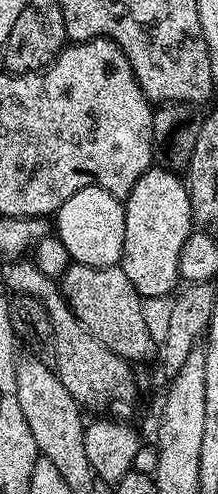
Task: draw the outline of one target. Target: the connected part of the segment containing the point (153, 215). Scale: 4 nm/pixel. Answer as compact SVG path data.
M148 169L128 193L124 215L126 240L122 265L126 276L134 280L153 278L157 295L171 295L177 289L176 282L181 281L178 256L182 252L182 244L186 244L194 229L185 179L169 169Z

